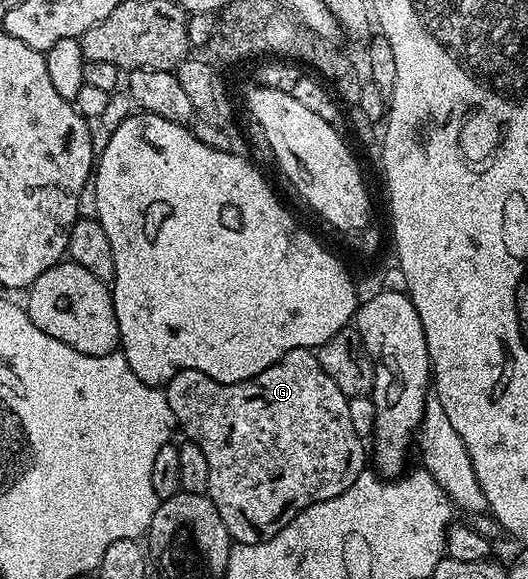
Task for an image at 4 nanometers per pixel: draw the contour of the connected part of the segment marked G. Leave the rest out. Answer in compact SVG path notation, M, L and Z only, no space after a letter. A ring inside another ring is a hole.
M306 347L293 349L281 356L276 363L269 365L269 369L257 373L257 377L249 377L245 381L237 381L236 383L213 381L213 377L201 373L198 369L178 371L165 384L165 394L169 401L169 409L173 409L173 417L178 430L184 431L187 434L184 436L190 442L195 443L201 449L201 453L205 453L205 461L209 461L207 495L213 501L213 505L217 505L217 513L221 513L221 521L225 521L225 529L229 529L231 538L236 544L264 543L265 540L271 539L278 531L285 529L285 525L295 523L302 516L299 514L303 510L306 512L308 509L314 508L317 503L336 499L338 495L345 493L345 489L349 489L349 485L353 485L353 481L357 481L357 477L365 469L365 463L363 463L365 443L359 438L359 434L355 432L353 424L351 424L349 397L345 393L341 393L341 389L337 389L333 377L329 377L329 373L325 373L325 369L321 369L318 354L314 350Z

